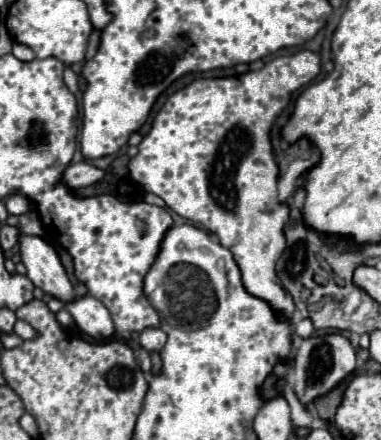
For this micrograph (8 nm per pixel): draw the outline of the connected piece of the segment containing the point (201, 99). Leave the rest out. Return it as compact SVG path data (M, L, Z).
M301 50L293 56L277 56L273 60L269 60L259 72L247 72L243 76L231 76L231 78L199 78L195 82L191 82L189 86L185 86L183 90L175 92L173 96L167 98L167 102L163 104L163 108L157 112L157 116L153 118L153 124L151 124L151 130L149 134L141 140L141 144L137 146L139 152L137 156L133 156L127 164L129 168L129 178L131 182L141 190L141 192L151 192L159 198L163 198L163 202L167 204L167 208L171 208L173 212L177 212L179 216L183 218L189 218L197 224L201 224L205 230L213 232L219 242L231 250L239 270L241 270L241 280L243 280L243 286L245 290L251 294L251 296L257 296L261 300L265 300L271 310L279 316L279 320L287 320L287 322L293 322L293 312L295 312L295 306L293 306L293 298L289 298L289 294L285 294L283 286L281 286L281 280L277 278L275 274L275 262L277 258L281 256L281 250L285 250L285 236L283 236L283 228L285 228L285 222L289 218L289 208L285 204L279 204L277 202L277 164L273 160L273 150L271 150L271 142L269 142L269 128L273 124L273 120L277 118L277 114L289 104L289 98L291 98L291 92L309 84L317 74L319 74L319 54L313 54L309 50Z

